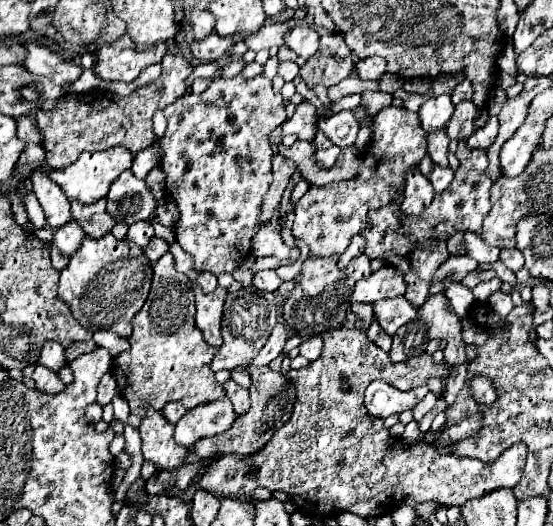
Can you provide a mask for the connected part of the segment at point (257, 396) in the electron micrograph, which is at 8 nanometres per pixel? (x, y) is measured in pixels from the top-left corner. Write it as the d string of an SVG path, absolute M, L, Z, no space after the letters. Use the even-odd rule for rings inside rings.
M252 365L248 369L248 373L252 377L252 385L250 385L252 407L244 415L240 415L228 431L218 433L214 437L198 439L194 443L194 451L192 451L196 459L208 459L212 455L228 455L228 453L244 457L244 455L256 453L258 449L262 449L268 443L274 429L278 429L280 425L284 425L290 419L292 405L296 401L296 389L290 383L290 379L286 379L280 371L272 371L268 365L264 365L264 367Z

